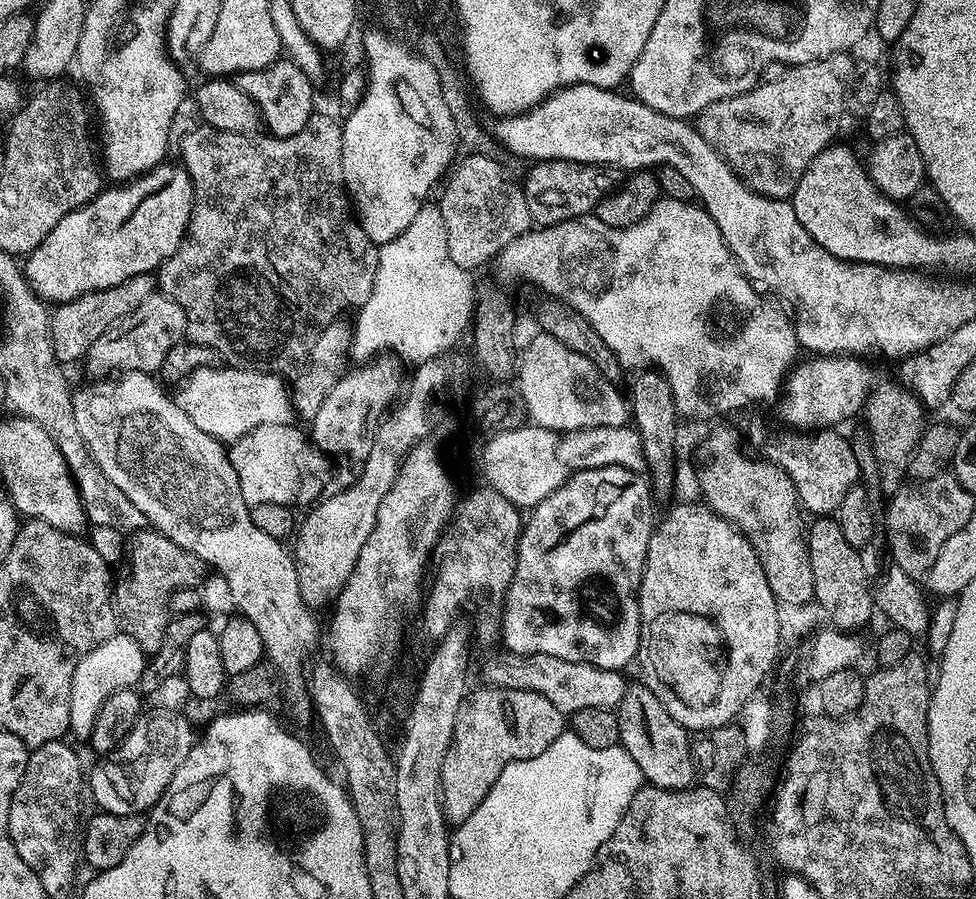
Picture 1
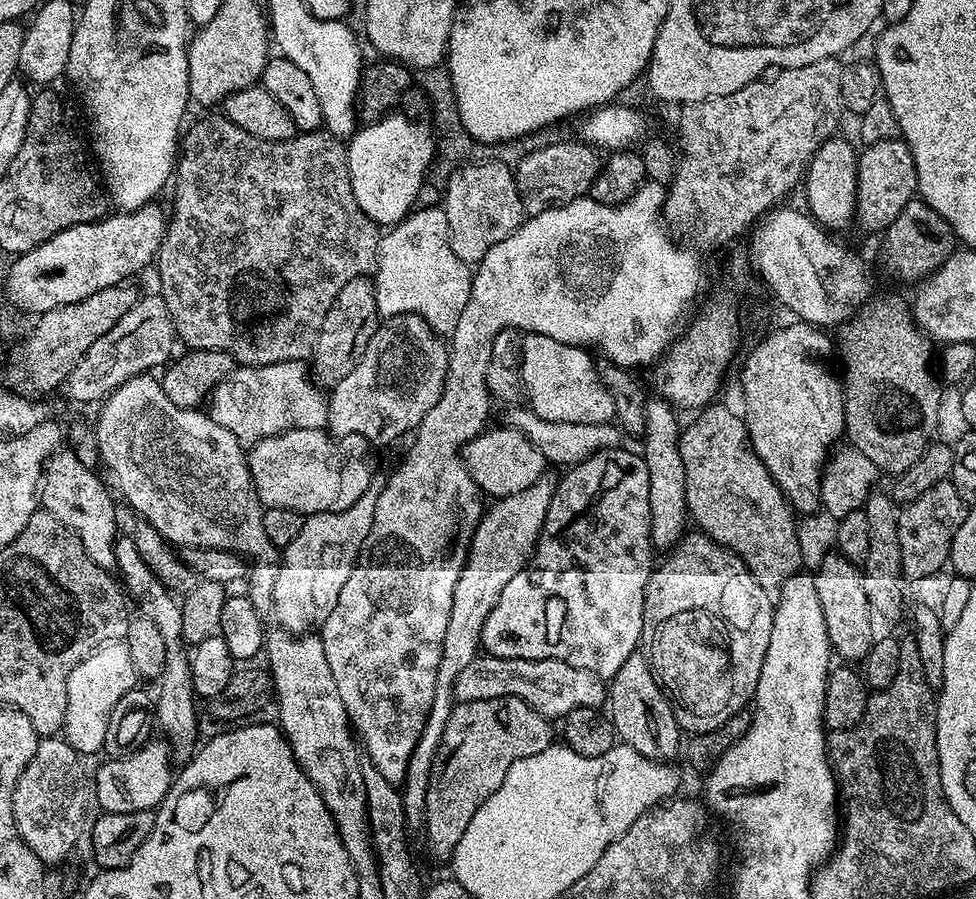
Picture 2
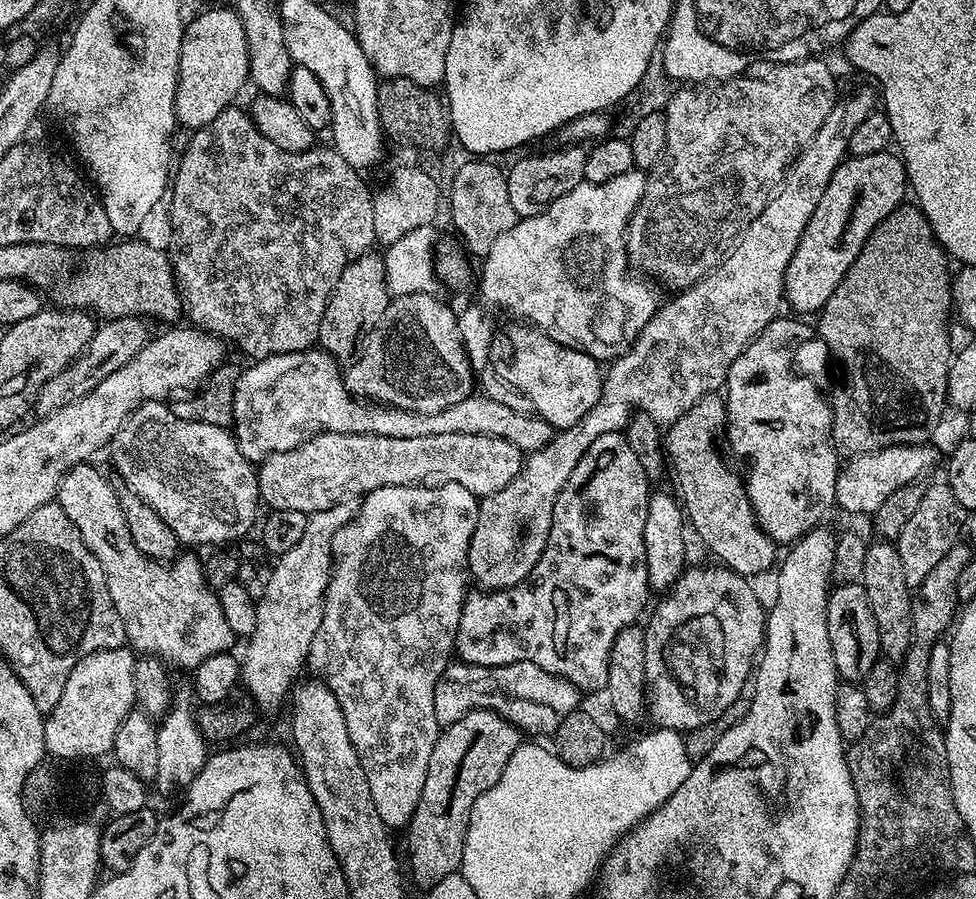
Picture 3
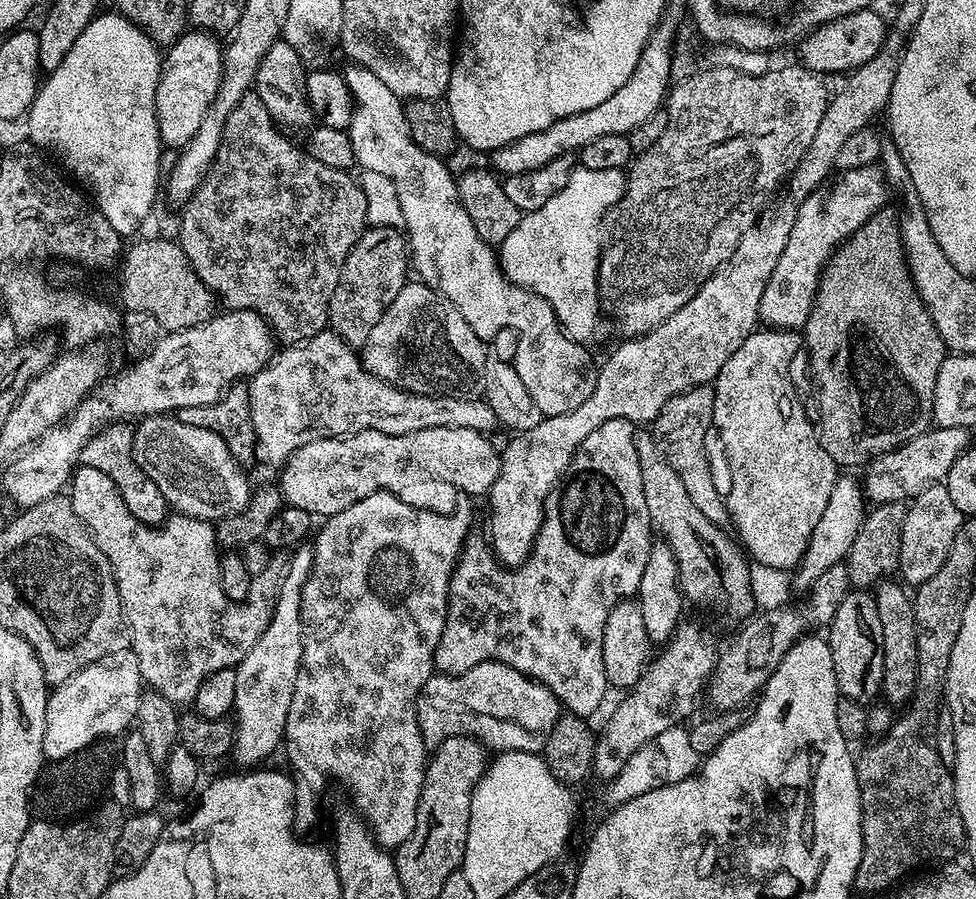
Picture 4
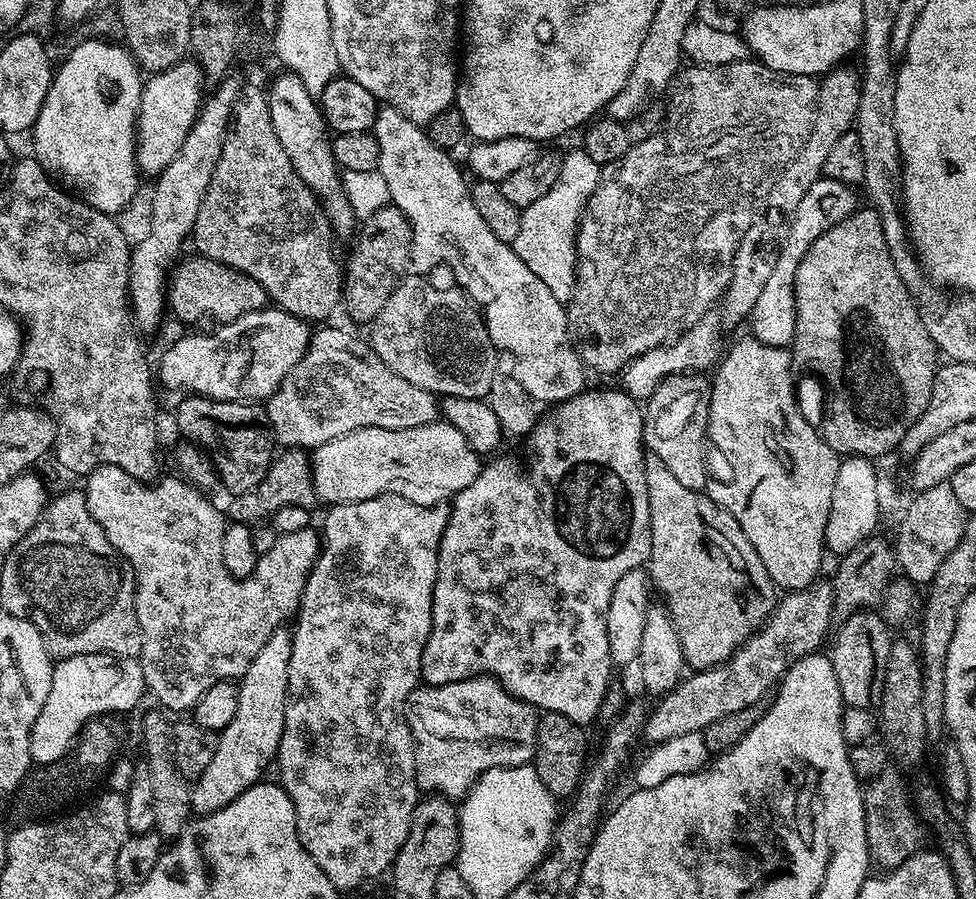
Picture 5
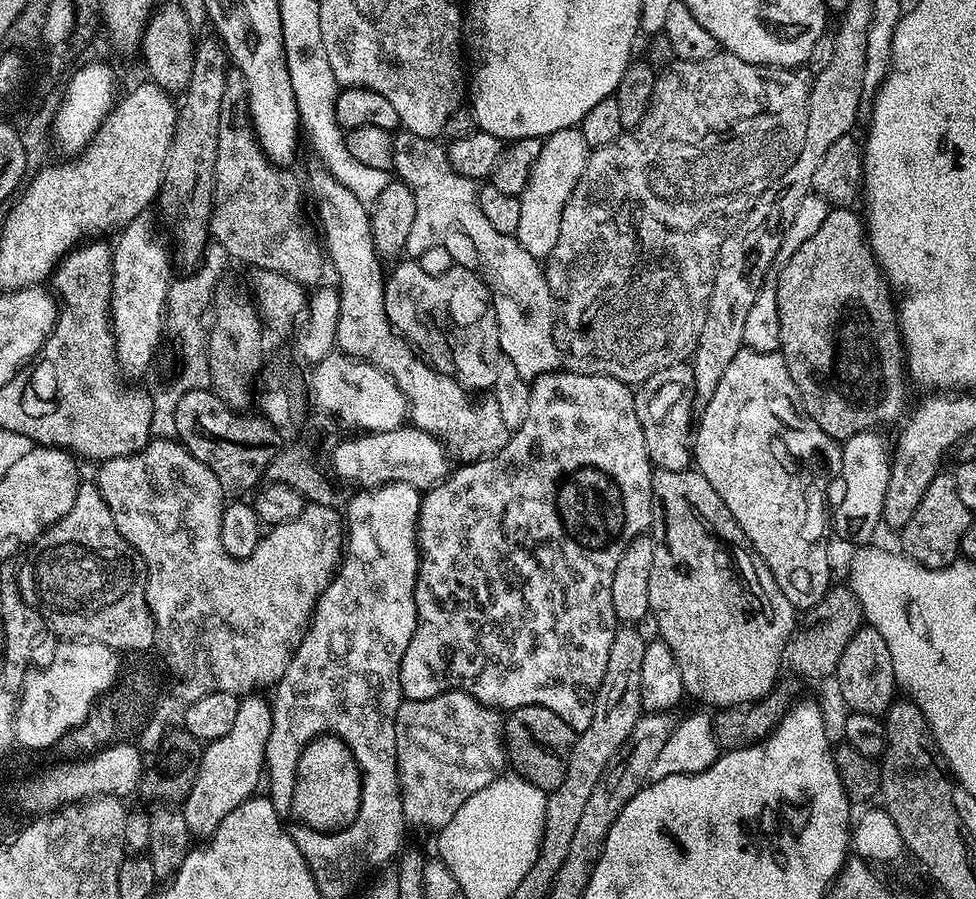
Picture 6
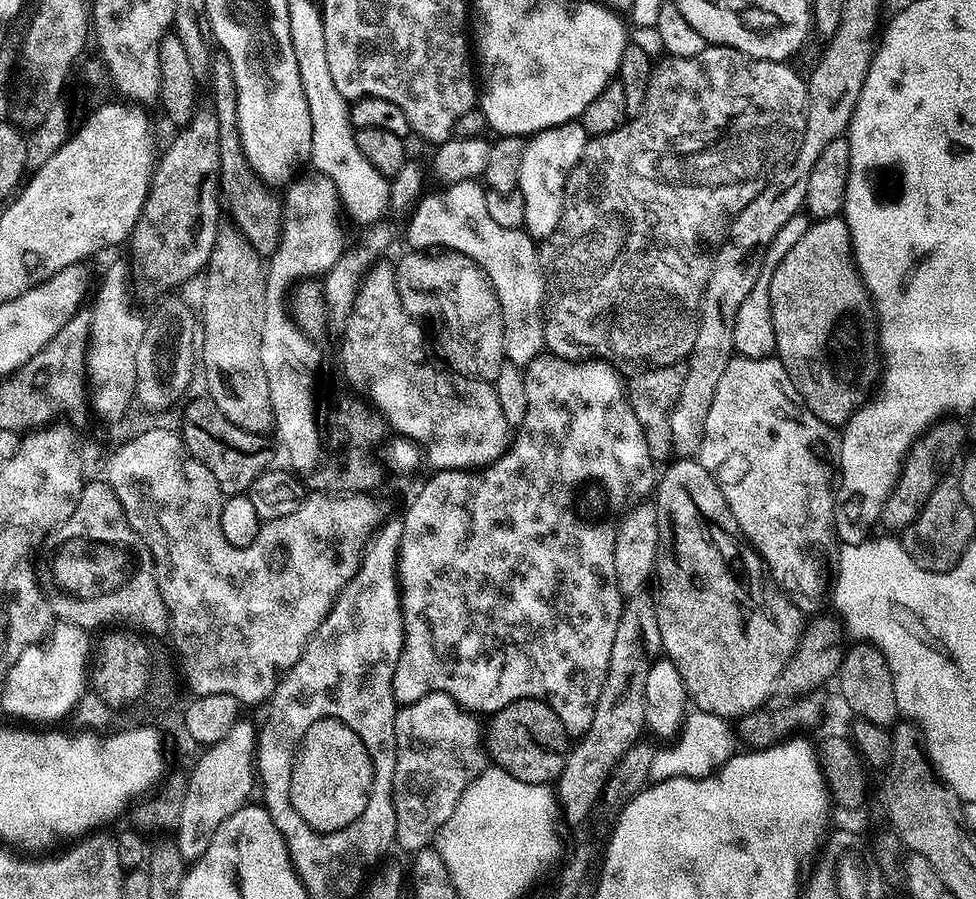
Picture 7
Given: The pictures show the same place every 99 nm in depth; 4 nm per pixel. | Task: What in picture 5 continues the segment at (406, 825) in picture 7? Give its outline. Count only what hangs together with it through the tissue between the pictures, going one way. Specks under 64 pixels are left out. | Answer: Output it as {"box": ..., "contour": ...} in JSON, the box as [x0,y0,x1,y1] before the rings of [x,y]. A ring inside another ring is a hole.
{"box":[406,676,537,802],"contour":[[[477,676],[471,680],[459,680],[437,688],[417,687],[415,692],[408,695],[406,719],[408,727],[412,729],[412,740],[416,744],[416,774],[419,787],[429,788],[432,791],[429,793],[439,794],[453,802],[463,801],[482,773],[490,768],[511,765],[517,759],[515,750],[508,748],[508,740],[524,732],[524,745],[520,748],[519,763],[532,764],[536,754],[537,709],[525,700],[510,695],[491,676]]]}

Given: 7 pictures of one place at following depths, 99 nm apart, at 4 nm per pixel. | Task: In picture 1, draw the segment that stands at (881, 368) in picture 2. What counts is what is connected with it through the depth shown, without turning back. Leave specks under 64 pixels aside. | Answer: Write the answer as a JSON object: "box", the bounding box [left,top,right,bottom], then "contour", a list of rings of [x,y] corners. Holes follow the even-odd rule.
{"box":[862,386,926,498],"contour":[[[900,386],[895,387],[877,387],[869,395],[862,409],[862,417],[864,416],[865,422],[868,423],[866,431],[872,438],[874,458],[880,467],[880,490],[888,498],[895,496],[901,488],[905,487],[908,462],[926,427],[925,406],[912,392]]]}

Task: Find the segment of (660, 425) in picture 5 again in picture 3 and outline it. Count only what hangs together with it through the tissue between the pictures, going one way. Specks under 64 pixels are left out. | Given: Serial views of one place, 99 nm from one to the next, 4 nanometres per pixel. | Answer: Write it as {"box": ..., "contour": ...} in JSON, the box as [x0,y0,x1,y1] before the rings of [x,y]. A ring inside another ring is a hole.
{"box":[666,392,778,578],"contour":[[[711,392],[682,418],[678,418],[666,428],[666,460],[670,472],[680,483],[679,499],[682,501],[687,523],[696,531],[696,536],[717,556],[725,568],[734,570],[740,576],[755,578],[778,560],[778,545],[760,529],[760,523],[752,509],[744,481],[736,476],[720,461],[716,449],[716,439],[721,439],[728,422],[728,405],[720,392]]]}

